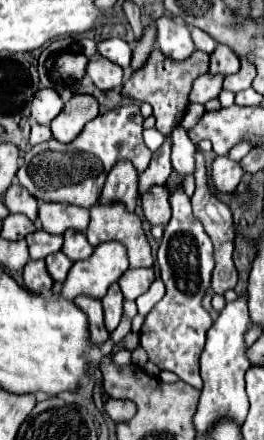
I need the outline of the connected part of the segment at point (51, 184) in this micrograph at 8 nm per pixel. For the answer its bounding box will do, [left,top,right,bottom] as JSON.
[17,104,151,208]

